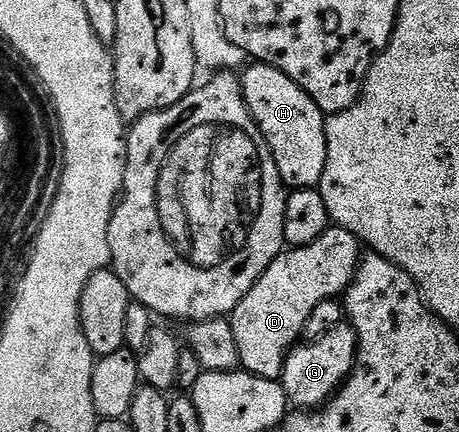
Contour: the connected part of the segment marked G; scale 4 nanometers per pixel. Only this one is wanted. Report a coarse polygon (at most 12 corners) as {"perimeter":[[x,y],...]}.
{"perimeter":[[343,322],[289,349],[281,371],[288,403],[317,410],[357,360]]}

